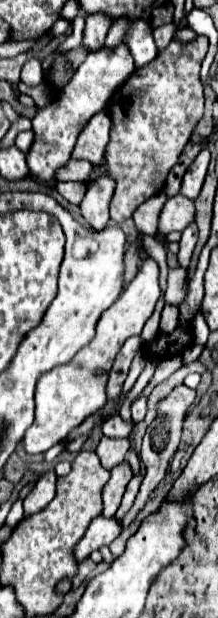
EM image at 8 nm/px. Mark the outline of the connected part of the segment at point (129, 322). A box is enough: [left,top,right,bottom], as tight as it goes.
[22,259,160,453]

